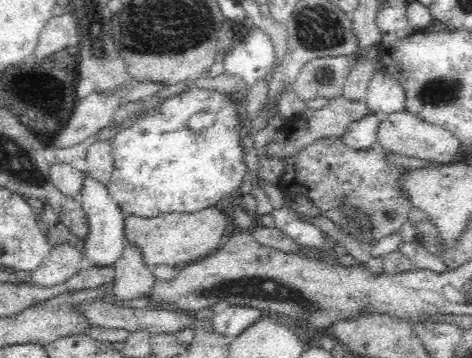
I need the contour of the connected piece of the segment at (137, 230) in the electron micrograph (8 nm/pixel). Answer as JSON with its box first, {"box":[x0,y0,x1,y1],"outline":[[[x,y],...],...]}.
{"box":[124,206,229,268],"outline":[[[211,206],[199,212],[167,212],[153,219],[127,216],[124,221],[124,236],[128,244],[140,247],[147,266],[154,268],[165,264],[179,268],[219,250],[227,224],[229,218],[222,210]]]}

